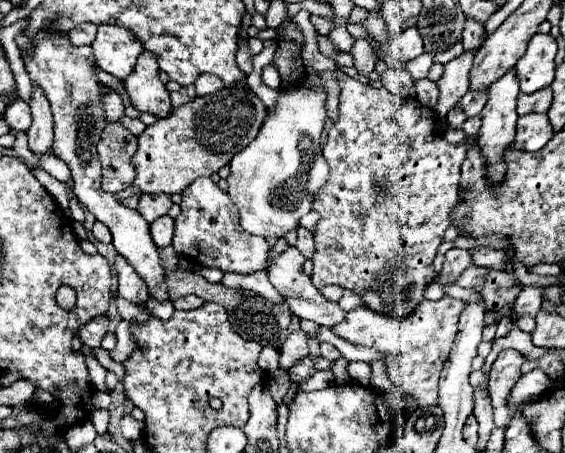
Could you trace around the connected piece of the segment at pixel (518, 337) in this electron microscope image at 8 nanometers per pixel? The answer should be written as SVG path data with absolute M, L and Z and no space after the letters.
M512 322L512 328L510 328L510 332L508 332L506 336L494 338L494 346L492 346L492 352L490 352L488 358L486 358L484 372L490 372L490 366L494 364L498 352L502 352L502 350L506 350L506 348L516 348L516 350L526 352L526 358L528 358L528 360L536 360L536 358L548 354L546 348L534 348L534 346L532 346L532 340L530 340L530 334L528 334L528 332L522 332L522 330L516 326L516 322Z

